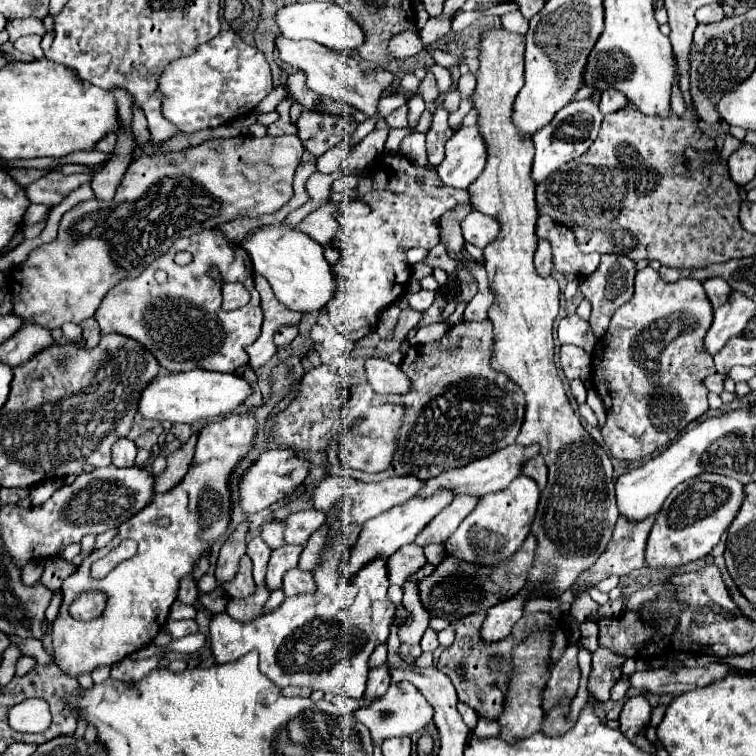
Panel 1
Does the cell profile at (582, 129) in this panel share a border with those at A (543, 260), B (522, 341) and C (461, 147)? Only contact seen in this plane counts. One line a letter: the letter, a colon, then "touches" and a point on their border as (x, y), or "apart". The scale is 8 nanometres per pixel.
A: apart
B: touches (532, 161)
C: apart

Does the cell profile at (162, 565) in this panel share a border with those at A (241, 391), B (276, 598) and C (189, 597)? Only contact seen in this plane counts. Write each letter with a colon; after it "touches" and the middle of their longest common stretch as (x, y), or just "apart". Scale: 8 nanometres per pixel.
A: touches (221, 416)
B: apart
C: touches (179, 582)

